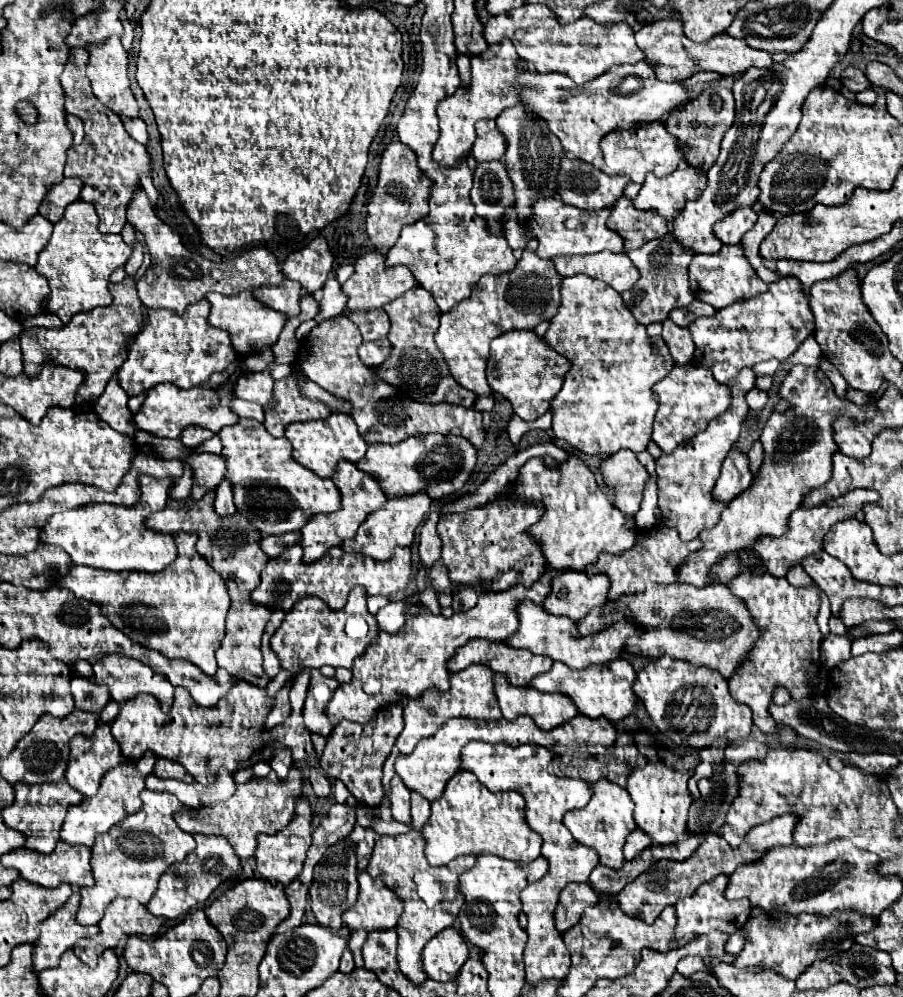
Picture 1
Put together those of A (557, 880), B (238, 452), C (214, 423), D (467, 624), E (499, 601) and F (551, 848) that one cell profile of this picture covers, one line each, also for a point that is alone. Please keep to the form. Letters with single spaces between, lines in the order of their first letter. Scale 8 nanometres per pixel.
A F
B
C
D E

